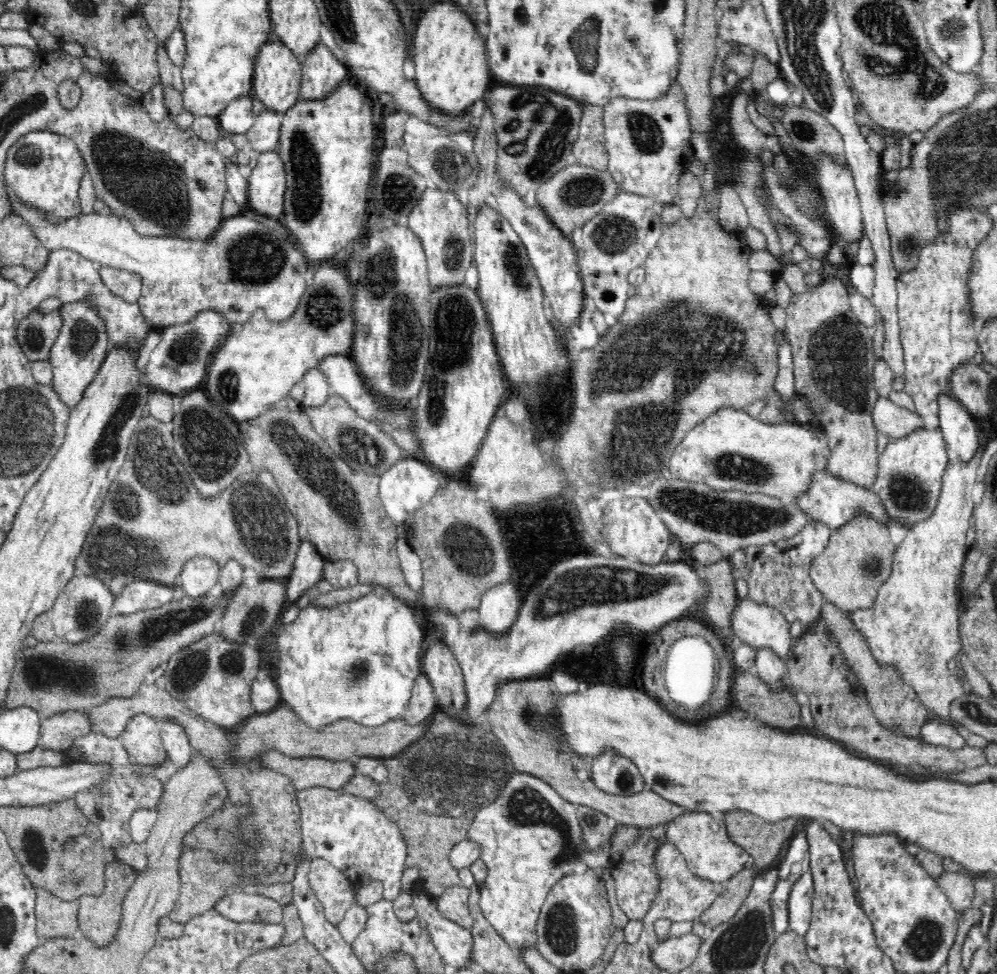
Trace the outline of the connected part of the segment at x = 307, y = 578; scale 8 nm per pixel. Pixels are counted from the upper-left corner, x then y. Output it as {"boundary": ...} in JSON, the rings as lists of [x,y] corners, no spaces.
{"boundary":[[[302,541],[296,552],[292,573],[287,579],[286,604],[296,603],[308,588],[323,579],[325,560],[308,541]]]}

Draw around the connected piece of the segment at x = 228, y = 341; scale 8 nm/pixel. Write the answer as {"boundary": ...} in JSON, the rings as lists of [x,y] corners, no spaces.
{"boundary":[[[324,261],[316,268],[314,282],[304,291],[300,302],[289,319],[274,322],[262,309],[255,310],[244,324],[233,324],[230,334],[212,354],[212,362],[206,369],[203,390],[209,398],[238,424],[260,417],[264,410],[290,394],[294,384],[301,383],[304,374],[312,368],[318,369],[322,358],[328,354],[350,353],[354,336],[354,308],[352,308],[352,286],[348,280],[347,269]]]}

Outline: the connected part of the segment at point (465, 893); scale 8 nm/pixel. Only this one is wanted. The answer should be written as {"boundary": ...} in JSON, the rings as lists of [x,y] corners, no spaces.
{"boundary":[[[452,885],[440,896],[437,897],[438,911],[448,920],[472,930],[473,917],[470,915],[468,898],[471,891],[463,885]]]}

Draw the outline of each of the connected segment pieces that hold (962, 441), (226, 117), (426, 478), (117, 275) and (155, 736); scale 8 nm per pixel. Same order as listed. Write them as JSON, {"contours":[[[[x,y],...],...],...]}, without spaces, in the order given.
{"contours":[[[[940,396],[938,405],[938,425],[951,456],[960,462],[972,462],[976,451],[980,450],[976,417],[970,415],[957,399],[948,396]]],[[[252,94],[235,98],[229,102],[222,114],[217,116],[220,130],[224,134],[245,134],[254,124],[256,115],[252,111]]],[[[404,460],[390,468],[379,480],[379,497],[390,520],[402,530],[407,521],[412,520],[415,512],[436,494],[440,487],[438,476],[421,460]]],[[[103,265],[100,266],[99,273],[110,293],[130,304],[137,303],[142,290],[142,279],[138,275]]],[[[135,714],[119,738],[138,765],[155,767],[167,758],[158,721],[147,714]]]]}

